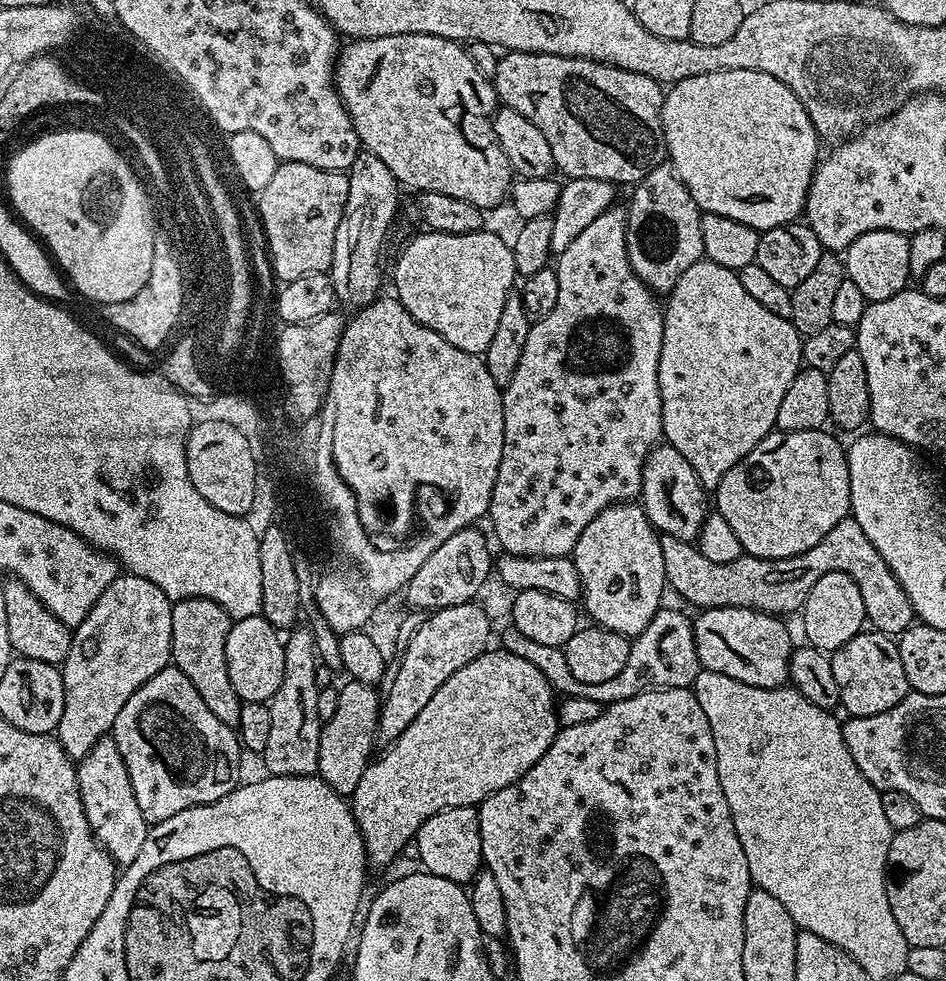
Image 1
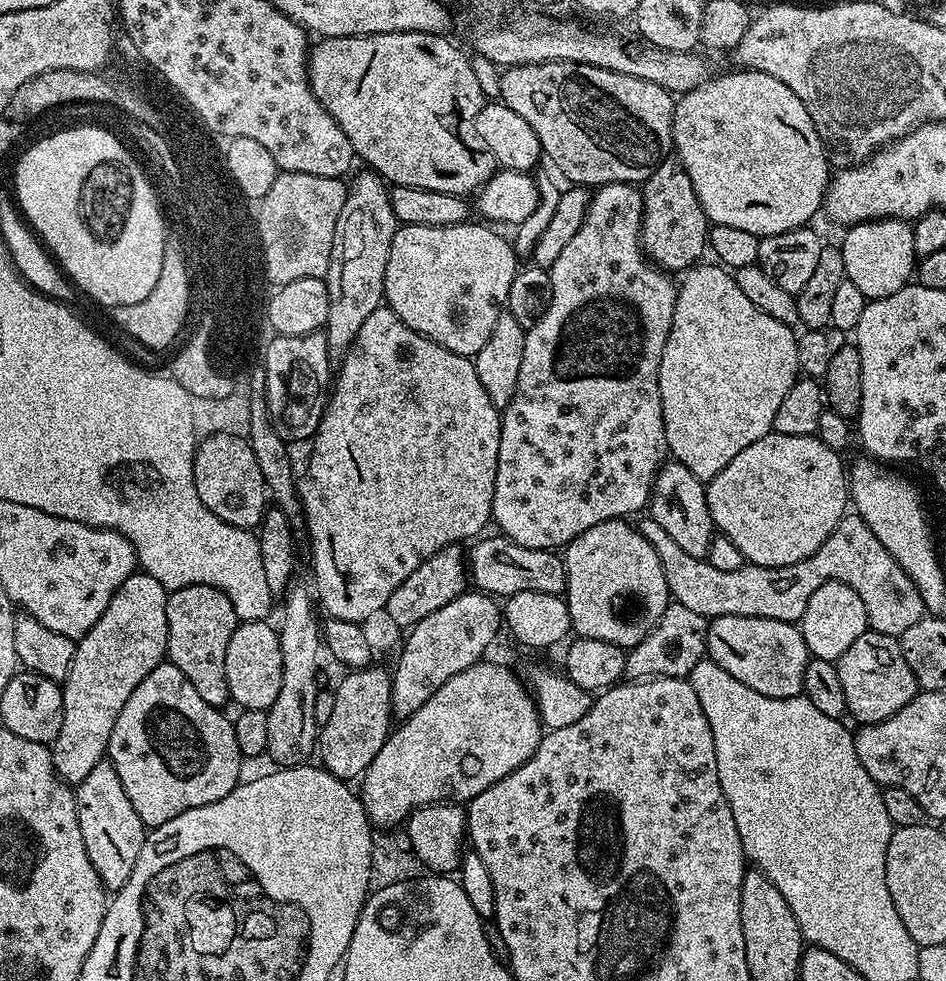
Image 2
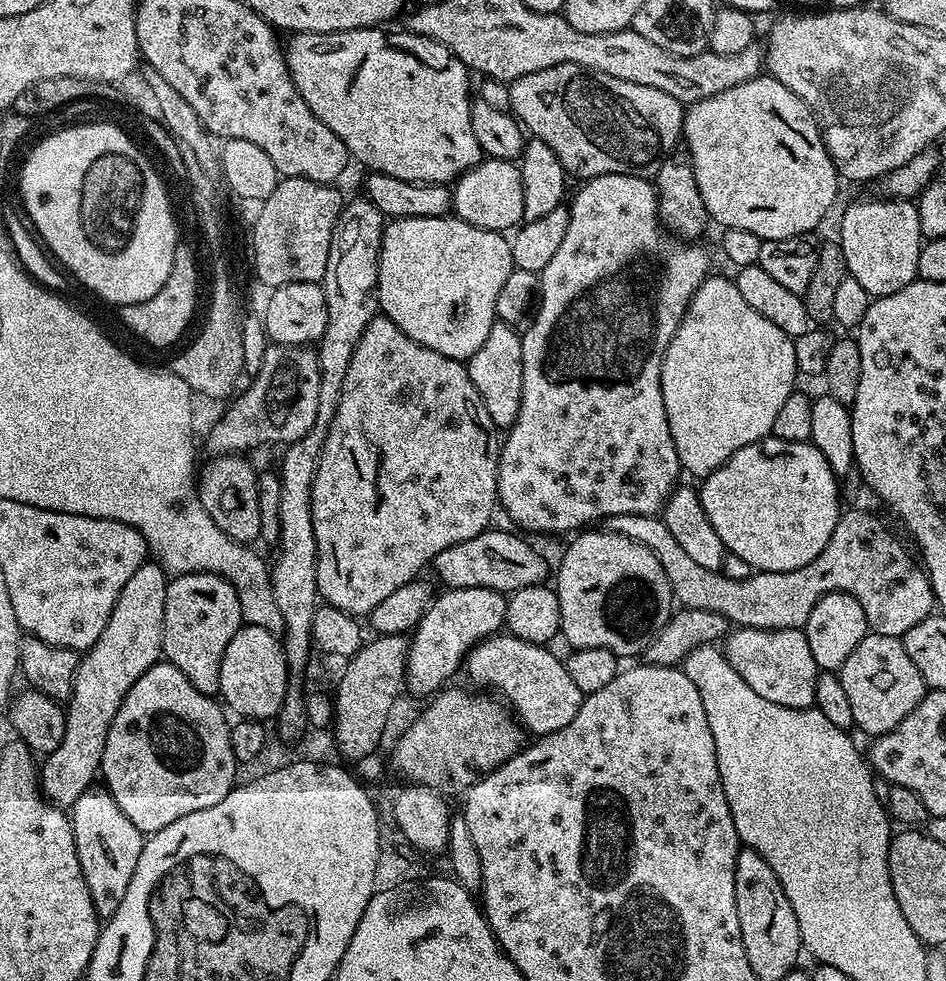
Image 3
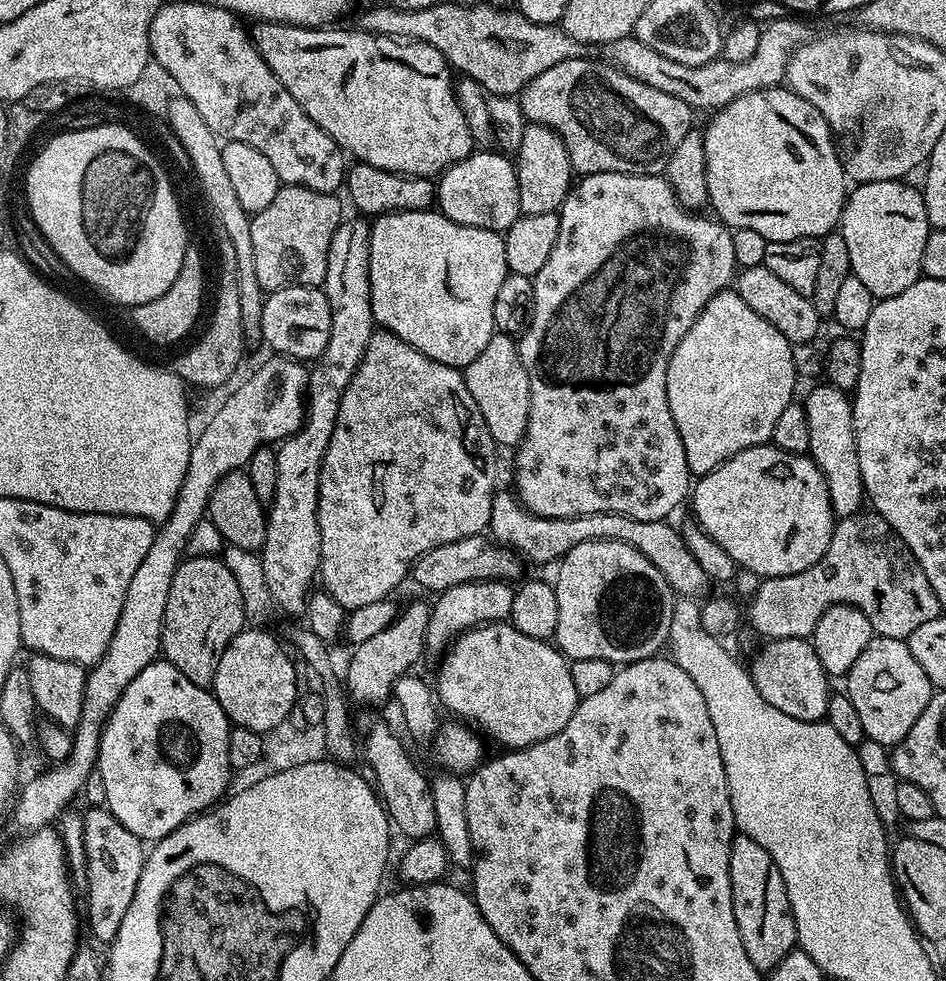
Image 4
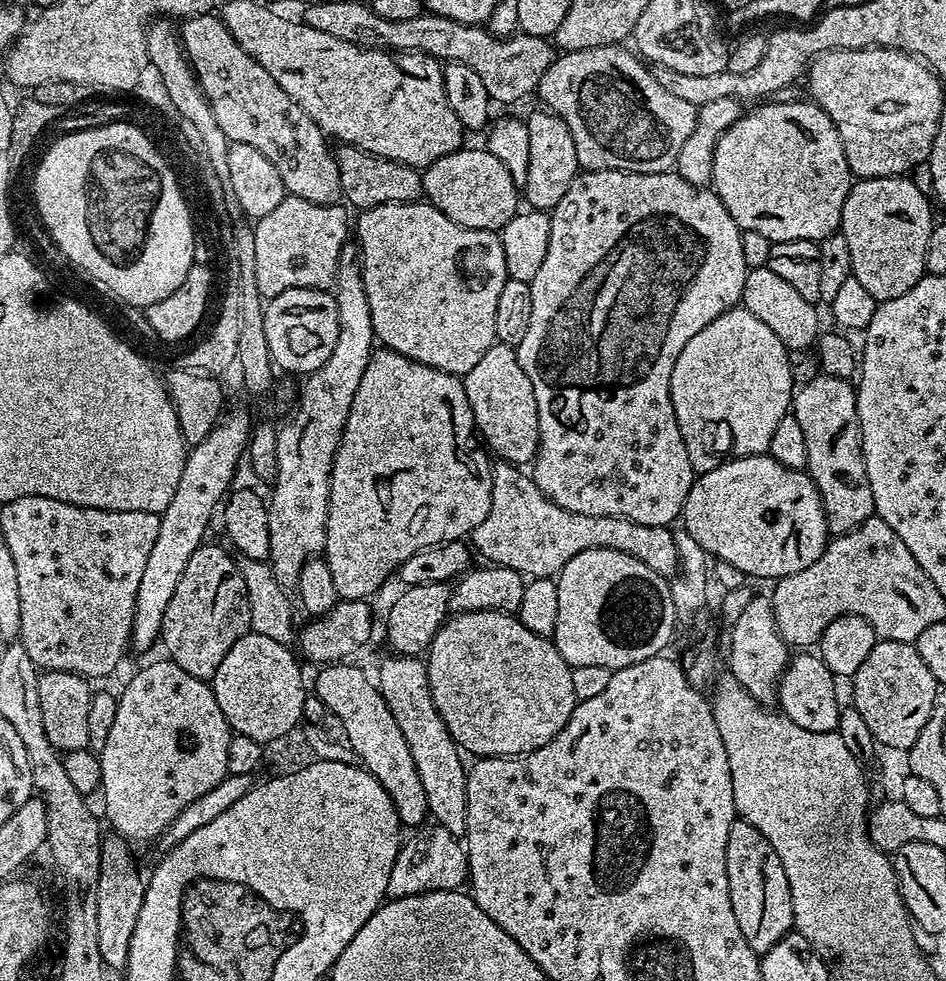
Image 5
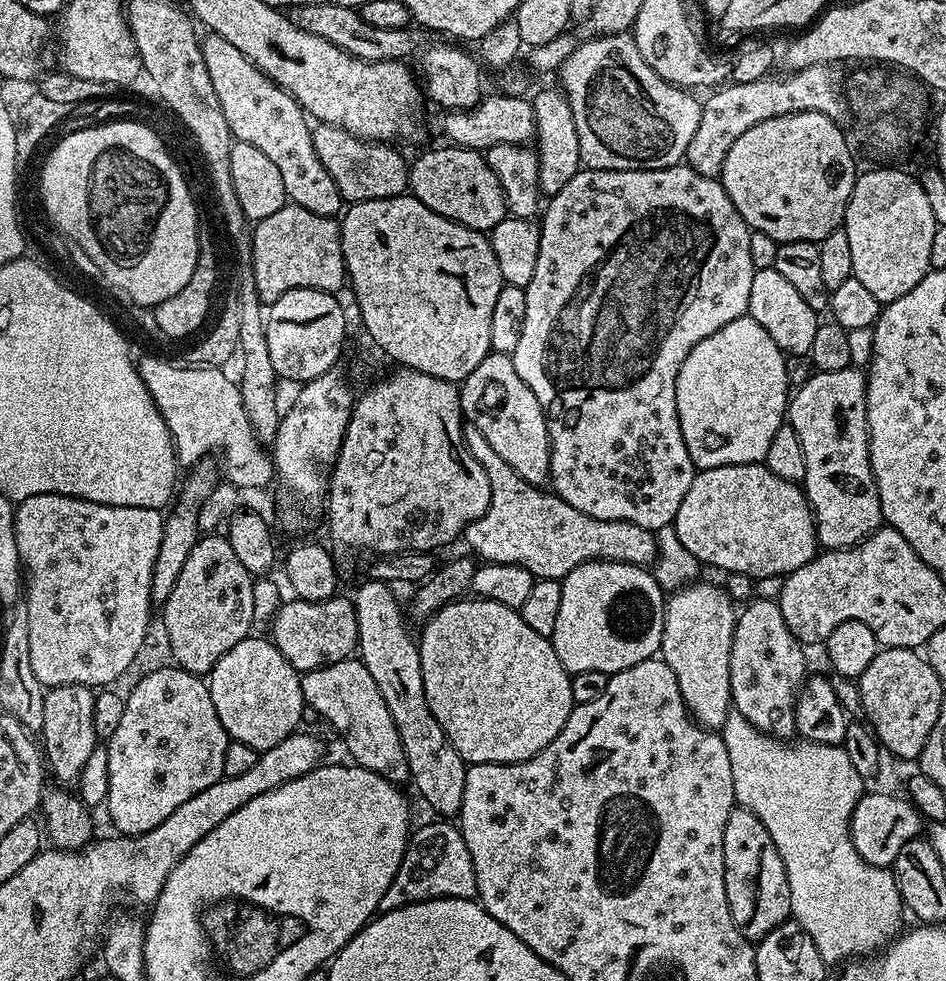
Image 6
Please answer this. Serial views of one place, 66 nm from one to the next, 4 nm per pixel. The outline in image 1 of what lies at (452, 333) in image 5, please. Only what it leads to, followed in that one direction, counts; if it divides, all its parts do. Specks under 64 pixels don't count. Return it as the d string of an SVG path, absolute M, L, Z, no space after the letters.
M421 231L421 236L414 237L401 250L396 269L392 272L392 284L396 287L394 295L400 305L422 326L442 334L450 346L458 346L458 350L466 350L475 356L481 355L488 349L490 342L494 342L494 330L498 327L502 306L506 306L506 298L513 295L518 280L511 243L507 239L503 240L498 233L488 231L470 234Z

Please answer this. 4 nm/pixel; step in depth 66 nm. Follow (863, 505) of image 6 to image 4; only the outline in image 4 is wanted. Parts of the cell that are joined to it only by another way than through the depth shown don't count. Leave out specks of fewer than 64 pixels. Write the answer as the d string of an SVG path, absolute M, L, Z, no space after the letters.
M817 383L817 388L802 400L806 410L806 423L810 426L810 446L807 455L811 456L818 470L824 475L833 513L837 517L854 516L861 511L866 497L862 486L862 470L858 470L852 402L849 393L835 388L833 384L820 383Z

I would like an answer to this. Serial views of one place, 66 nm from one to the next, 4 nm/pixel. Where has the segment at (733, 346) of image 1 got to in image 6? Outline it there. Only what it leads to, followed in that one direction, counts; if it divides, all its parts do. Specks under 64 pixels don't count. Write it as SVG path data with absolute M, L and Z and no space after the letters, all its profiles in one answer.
M747 314L734 318L734 322L726 322L726 326L710 334L710 338L702 338L702 342L686 354L686 362L682 362L676 379L676 405L682 438L697 469L763 461L766 450L770 450L774 430L786 420L790 385L786 378L785 359L785 353L780 351L774 338L770 338L770 334L766 334L766 330Z

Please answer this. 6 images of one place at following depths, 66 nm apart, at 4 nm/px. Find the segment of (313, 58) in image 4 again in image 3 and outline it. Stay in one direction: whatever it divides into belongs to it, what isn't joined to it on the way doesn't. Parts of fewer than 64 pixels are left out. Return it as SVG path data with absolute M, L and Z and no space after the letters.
M383 27L359 28L358 30L342 30L341 32L331 32L330 34L314 34L313 32L298 32L289 35L286 40L286 55L288 58L288 69L292 75L294 86L298 94L310 106L310 110L346 146L349 157L360 164L365 164L365 169L382 174L390 174L390 178L405 180L411 184L446 184L451 185L459 180L464 172L469 172L475 164L479 164L482 159L482 153L478 146L478 138L474 138L472 129L472 105L474 103L474 92L468 89L468 76L470 69L446 46L434 42L425 36L419 36L407 30L401 32L384 32Z

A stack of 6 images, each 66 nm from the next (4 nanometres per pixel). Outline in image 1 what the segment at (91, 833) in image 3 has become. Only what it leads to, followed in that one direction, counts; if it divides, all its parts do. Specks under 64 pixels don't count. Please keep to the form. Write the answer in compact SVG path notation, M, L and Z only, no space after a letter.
M111 735L94 742L94 750L76 764L76 777L82 806L96 841L112 855L112 861L117 866L134 862L142 851L142 842L146 842L150 825L138 806L138 798L134 798L134 786L130 782L126 762L122 762L122 754L118 754L118 746Z

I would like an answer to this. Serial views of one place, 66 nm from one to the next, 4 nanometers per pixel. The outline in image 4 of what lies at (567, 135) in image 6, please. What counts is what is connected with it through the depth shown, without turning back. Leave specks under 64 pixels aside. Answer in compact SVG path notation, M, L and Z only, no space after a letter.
M525 123L522 138L516 146L514 163L518 178L518 202L523 215L550 214L559 209L574 183L574 173L566 142L554 130L541 124Z

